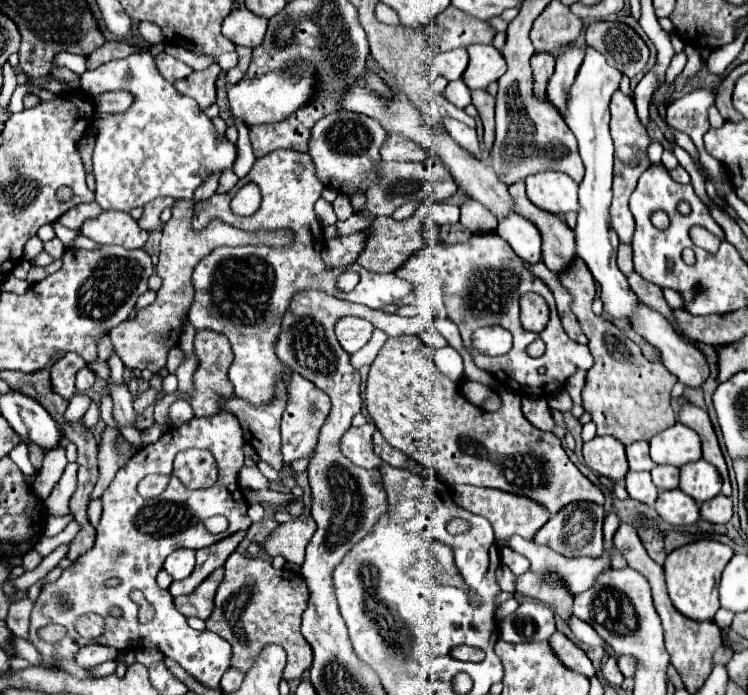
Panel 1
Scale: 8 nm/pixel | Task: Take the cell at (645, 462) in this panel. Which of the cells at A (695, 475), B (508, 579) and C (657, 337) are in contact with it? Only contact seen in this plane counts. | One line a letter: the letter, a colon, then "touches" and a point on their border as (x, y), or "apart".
A: apart
B: apart
C: apart

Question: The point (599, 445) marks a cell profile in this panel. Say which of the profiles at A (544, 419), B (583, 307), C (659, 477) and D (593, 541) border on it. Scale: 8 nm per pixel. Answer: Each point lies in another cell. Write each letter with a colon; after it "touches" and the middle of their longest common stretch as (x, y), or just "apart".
A: apart
B: touches (614, 437)
C: apart
D: apart

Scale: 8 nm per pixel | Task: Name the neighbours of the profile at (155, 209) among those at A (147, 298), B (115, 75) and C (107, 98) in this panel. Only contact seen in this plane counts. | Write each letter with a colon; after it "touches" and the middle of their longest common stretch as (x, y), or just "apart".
A: apart
B: touches (159, 197)
C: apart

